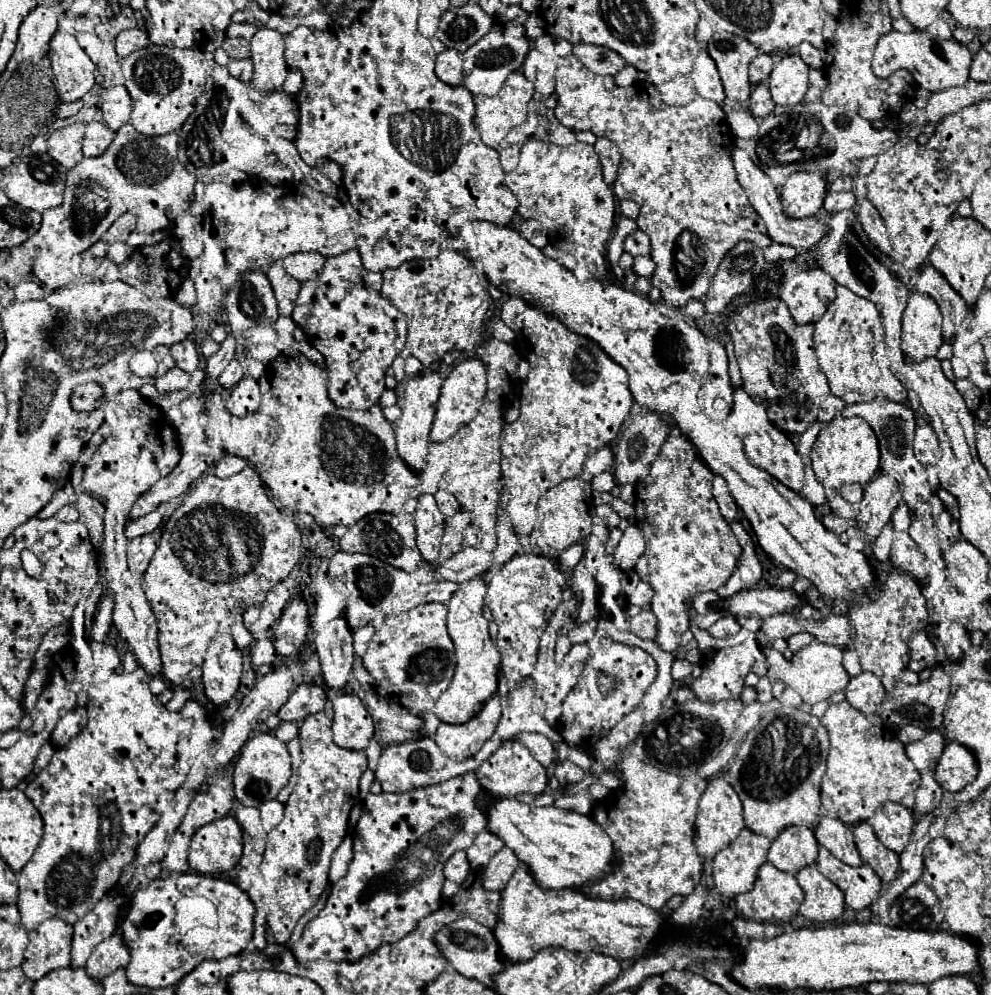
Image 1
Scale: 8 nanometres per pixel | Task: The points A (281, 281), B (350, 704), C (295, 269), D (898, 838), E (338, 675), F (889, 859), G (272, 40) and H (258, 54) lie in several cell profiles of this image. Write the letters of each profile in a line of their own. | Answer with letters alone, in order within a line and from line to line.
A
B
C
D
E
F
G H

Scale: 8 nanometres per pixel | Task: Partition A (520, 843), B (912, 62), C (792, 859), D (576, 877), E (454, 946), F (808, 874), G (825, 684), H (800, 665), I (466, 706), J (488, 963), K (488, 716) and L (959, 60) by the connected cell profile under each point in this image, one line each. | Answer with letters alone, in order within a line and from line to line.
A D
B L
C
E J
F
G H
I
K

